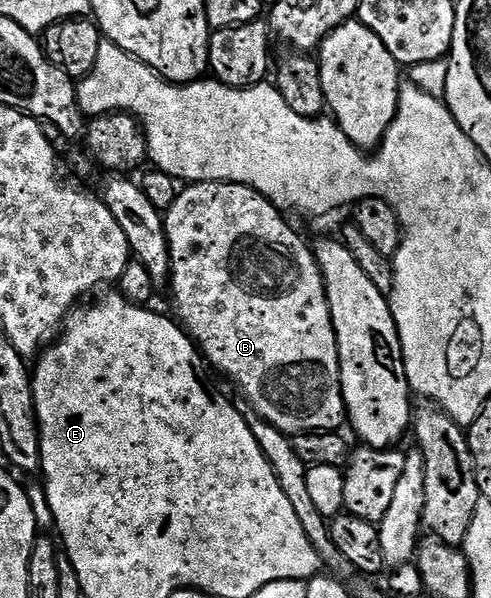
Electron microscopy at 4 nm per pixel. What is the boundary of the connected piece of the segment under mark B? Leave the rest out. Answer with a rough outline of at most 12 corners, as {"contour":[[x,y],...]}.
{"contour":[[251,187],[164,211],[175,318],[290,436],[347,422],[310,243]]}

